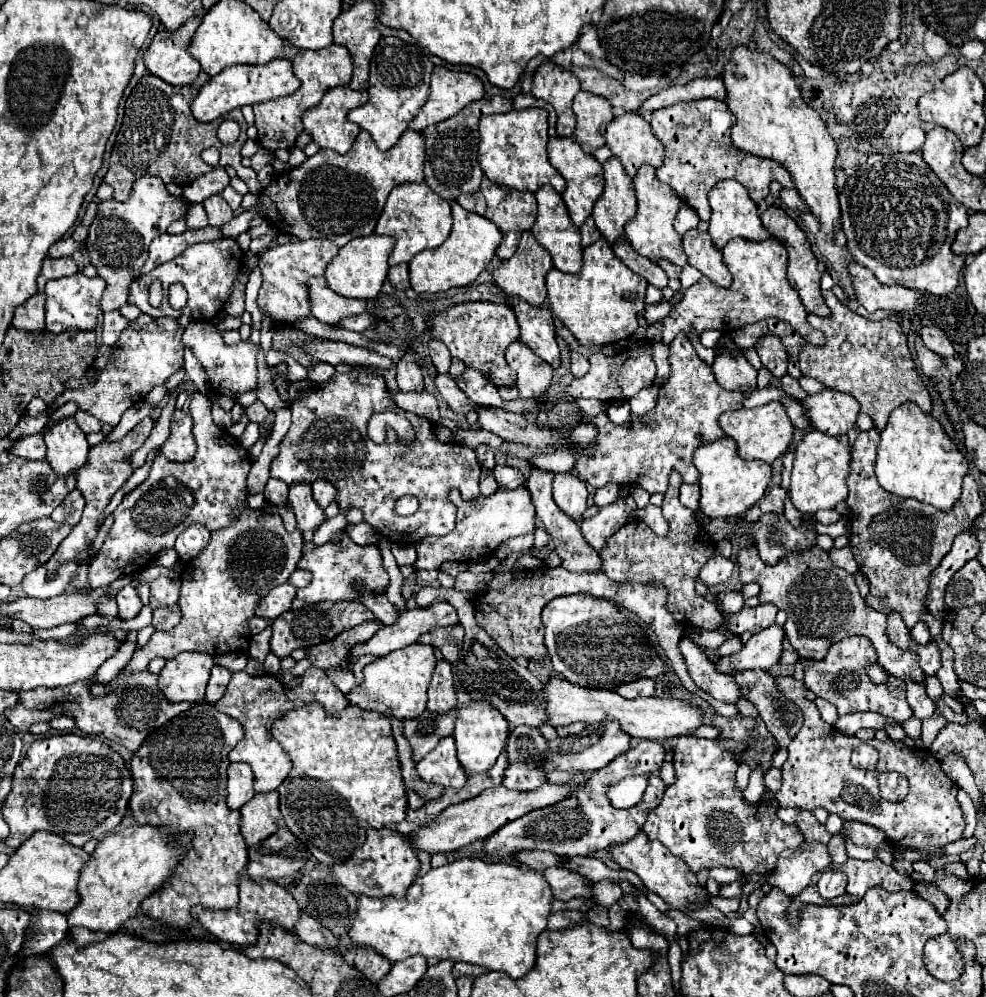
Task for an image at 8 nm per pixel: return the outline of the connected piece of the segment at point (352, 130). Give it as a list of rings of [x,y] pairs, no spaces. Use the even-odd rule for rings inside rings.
[[[349,86],[331,88],[331,90],[323,96],[323,100],[321,100],[319,106],[309,108],[309,110],[303,114],[305,132],[307,132],[307,134],[313,138],[313,142],[319,144],[321,148],[335,150],[337,154],[349,152],[361,128],[359,128],[357,124],[349,122],[349,120],[347,120],[347,114],[349,114],[349,110],[363,106],[367,100],[369,100],[369,94],[367,94],[367,92],[355,92],[355,90],[351,90]]]

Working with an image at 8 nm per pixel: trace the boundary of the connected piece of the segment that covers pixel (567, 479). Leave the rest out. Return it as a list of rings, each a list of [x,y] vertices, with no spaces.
[[[571,472],[555,474],[553,480],[553,498],[557,506],[571,516],[573,520],[581,520],[581,514],[587,508],[587,488],[585,482],[573,476]]]

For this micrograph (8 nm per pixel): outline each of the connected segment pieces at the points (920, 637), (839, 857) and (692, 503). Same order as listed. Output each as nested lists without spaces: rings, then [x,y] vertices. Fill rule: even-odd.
[[[919,622],[919,624],[911,630],[911,638],[913,638],[913,642],[917,642],[917,644],[927,644],[927,642],[931,640],[931,634],[929,634],[925,622]]]
[[[835,834],[835,836],[829,840],[827,850],[829,850],[829,856],[831,856],[831,862],[833,862],[833,864],[845,864],[845,862],[847,862],[845,840],[843,840],[843,836]]]
[[[681,484],[681,502],[691,510],[699,512],[699,486],[697,484]]]

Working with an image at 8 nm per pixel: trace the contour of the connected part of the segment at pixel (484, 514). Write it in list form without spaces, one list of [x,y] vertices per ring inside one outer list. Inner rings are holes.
[[[499,488],[491,496],[477,496],[473,502],[461,502],[457,512],[455,528],[445,536],[429,536],[417,542],[417,560],[415,570],[435,570],[447,560],[473,562],[485,558],[497,550],[497,546],[509,538],[525,536],[535,530],[535,506],[531,504],[531,494],[527,488]]]

